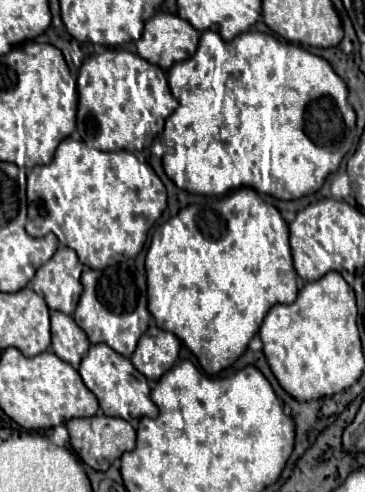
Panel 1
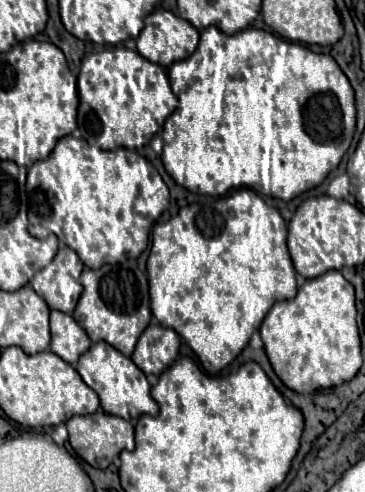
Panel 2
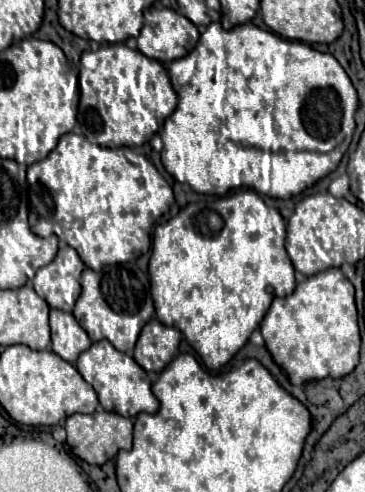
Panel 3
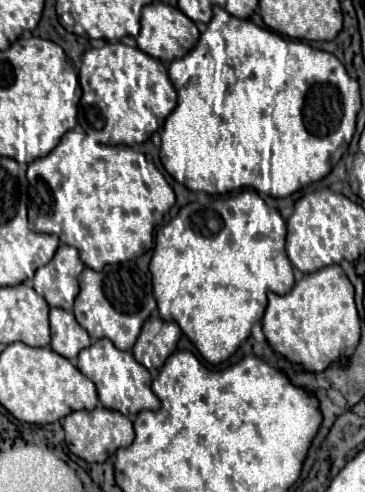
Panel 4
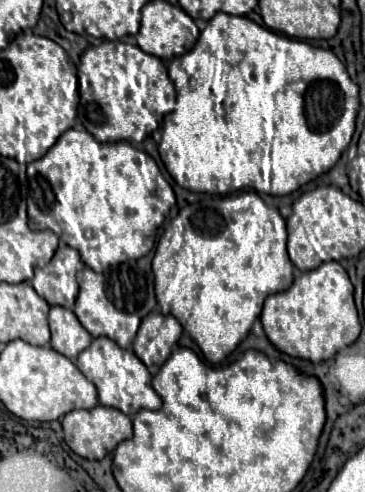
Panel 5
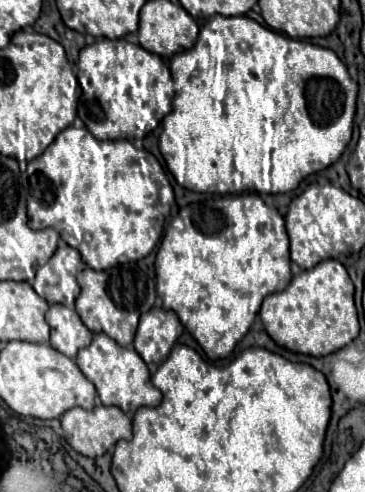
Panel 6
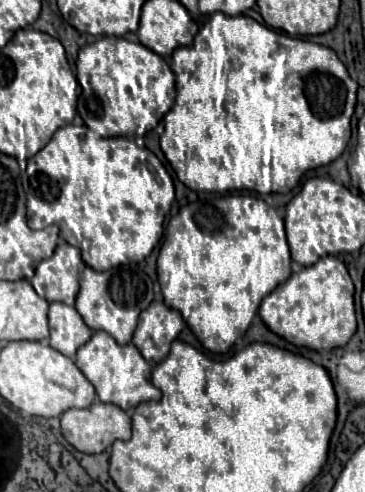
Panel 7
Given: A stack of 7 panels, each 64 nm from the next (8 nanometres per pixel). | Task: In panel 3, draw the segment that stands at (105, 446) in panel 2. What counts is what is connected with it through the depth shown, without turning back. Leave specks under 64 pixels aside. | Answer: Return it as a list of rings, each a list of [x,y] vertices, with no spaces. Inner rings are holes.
[[[102,406],[96,408],[92,414],[72,414],[66,418],[66,434],[68,446],[74,456],[86,460],[88,464],[104,464],[116,456],[118,450],[132,448],[132,420],[120,414],[108,412]]]

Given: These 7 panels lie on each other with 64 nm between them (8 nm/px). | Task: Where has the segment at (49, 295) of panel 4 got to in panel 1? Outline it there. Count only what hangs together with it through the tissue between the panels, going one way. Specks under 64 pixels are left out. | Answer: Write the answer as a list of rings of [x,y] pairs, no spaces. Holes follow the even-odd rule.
[[[60,246],[31,281],[32,289],[42,295],[50,310],[72,314],[82,294],[82,264],[72,248]]]

